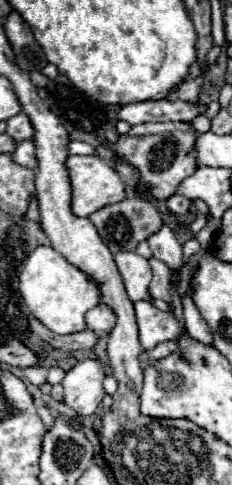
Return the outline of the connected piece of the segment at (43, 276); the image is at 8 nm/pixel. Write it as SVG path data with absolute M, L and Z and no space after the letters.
M38 246L26 260L18 290L30 308L30 314L56 334L72 334L86 328L84 314L98 306L98 286L78 268L68 264L52 246Z

